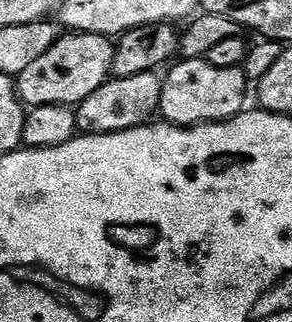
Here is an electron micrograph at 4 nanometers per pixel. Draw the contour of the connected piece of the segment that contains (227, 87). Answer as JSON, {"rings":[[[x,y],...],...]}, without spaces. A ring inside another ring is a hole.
{"rings":[[[205,58],[181,59],[179,63],[173,63],[167,69],[168,76],[163,77],[159,115],[167,123],[177,124],[179,128],[193,128],[195,124],[213,124],[229,120],[245,111],[244,99],[248,96],[250,81],[243,67],[227,69],[212,66]]]}

